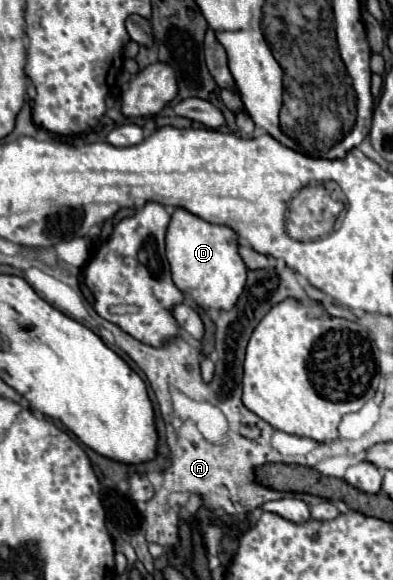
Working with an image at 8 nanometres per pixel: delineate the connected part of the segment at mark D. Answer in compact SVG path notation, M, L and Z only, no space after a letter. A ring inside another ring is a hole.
M175 208L167 228L167 260L175 286L187 300L195 300L205 310L229 310L243 292L247 268L239 256L239 240L233 228L199 220L185 208Z

